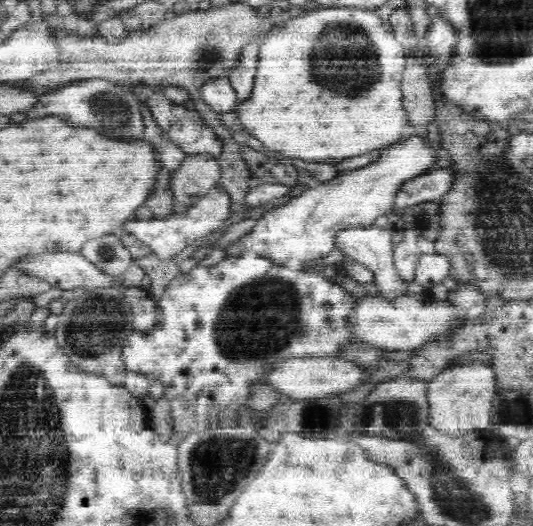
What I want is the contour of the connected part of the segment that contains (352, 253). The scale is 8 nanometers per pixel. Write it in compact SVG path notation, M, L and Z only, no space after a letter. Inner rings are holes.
M341 224L340 230L334 235L334 247L343 252L346 258L361 263L372 270L376 275L374 282L380 287L383 298L392 300L400 294L400 289L405 287L397 279L393 266L393 241L390 229L375 228L375 226L361 226L359 224Z

